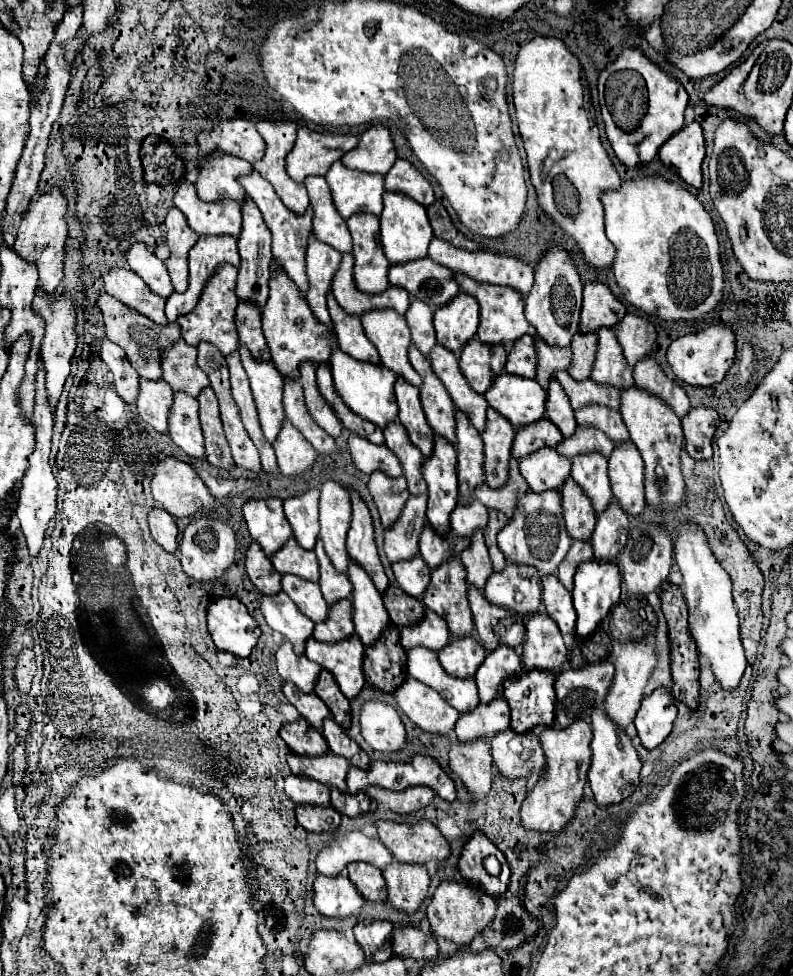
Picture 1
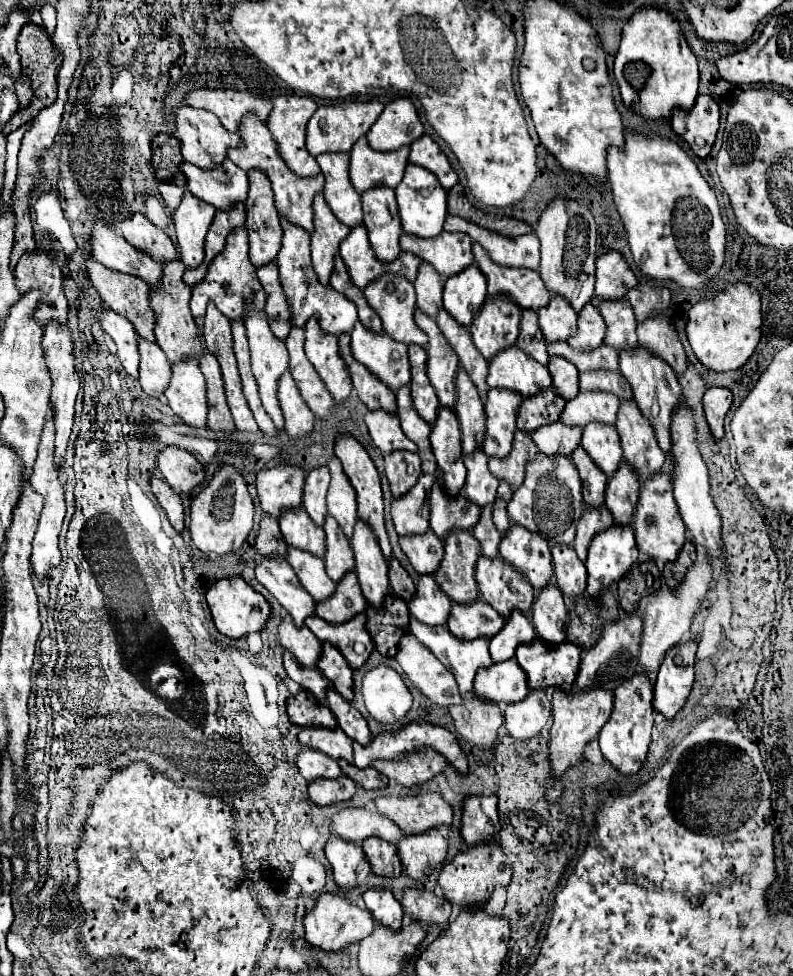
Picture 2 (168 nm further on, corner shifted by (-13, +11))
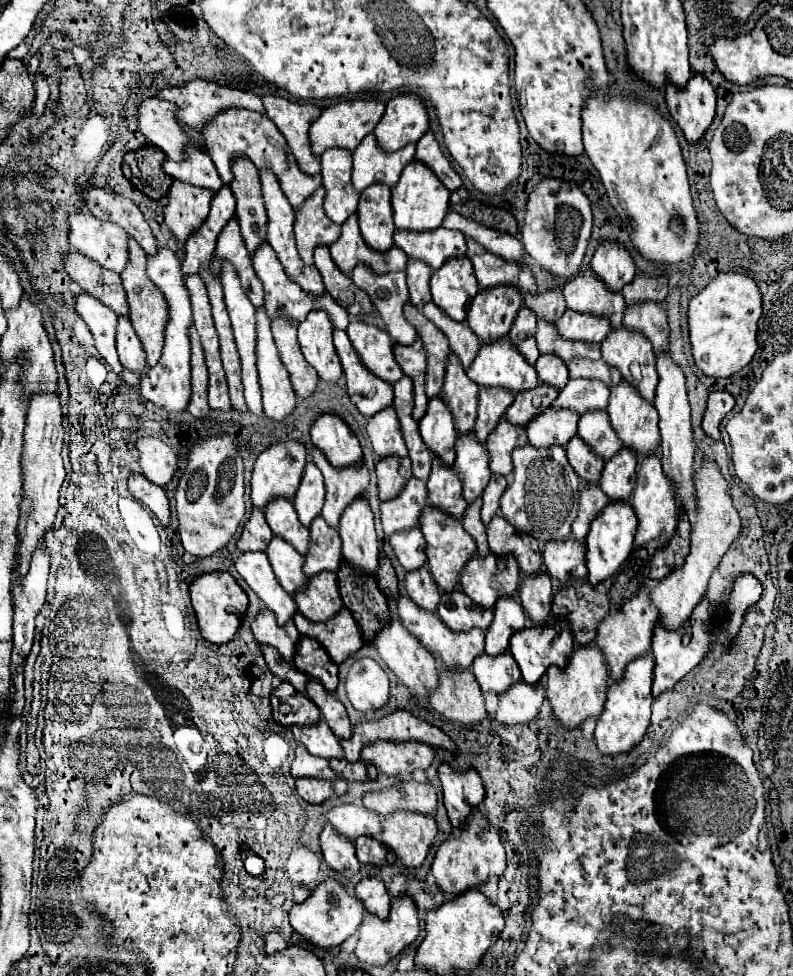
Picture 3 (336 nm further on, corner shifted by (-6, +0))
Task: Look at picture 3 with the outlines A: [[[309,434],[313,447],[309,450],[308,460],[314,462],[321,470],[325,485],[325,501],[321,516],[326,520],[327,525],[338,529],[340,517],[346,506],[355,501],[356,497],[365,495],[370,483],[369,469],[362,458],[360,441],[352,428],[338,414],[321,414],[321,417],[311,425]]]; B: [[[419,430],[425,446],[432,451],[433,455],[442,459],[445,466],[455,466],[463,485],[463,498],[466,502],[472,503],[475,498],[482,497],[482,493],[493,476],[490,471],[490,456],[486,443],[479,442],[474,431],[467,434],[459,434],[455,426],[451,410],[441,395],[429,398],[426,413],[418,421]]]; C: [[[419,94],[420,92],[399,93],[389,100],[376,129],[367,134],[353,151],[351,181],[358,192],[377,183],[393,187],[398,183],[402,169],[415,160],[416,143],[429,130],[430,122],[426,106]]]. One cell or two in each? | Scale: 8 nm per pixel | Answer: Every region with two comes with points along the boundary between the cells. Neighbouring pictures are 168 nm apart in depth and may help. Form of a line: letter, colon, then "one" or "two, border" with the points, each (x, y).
A: two, border (313, 447), (316, 446), (333, 465), (339, 468), (344, 465), (358, 464), (362, 461)
B: two, border (459, 434), (454, 442), (453, 464)
C: two, border (374, 133), (377, 143), (388, 151), (397, 150), (406, 143), (415, 143)

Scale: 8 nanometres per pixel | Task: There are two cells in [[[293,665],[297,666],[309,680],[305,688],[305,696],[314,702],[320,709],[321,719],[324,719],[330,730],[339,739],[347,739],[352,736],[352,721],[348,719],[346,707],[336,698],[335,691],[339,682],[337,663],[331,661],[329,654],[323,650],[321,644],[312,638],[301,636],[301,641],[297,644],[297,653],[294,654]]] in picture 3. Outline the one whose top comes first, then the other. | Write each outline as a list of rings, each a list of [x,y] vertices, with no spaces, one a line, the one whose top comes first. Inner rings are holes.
[[[301,636],[294,654],[293,665],[297,666],[308,677],[316,678],[326,688],[335,693],[338,678],[337,663],[331,661],[329,654],[321,644],[312,638]]]
[[[309,677],[305,696],[320,709],[321,719],[324,719],[337,738],[347,739],[352,736],[352,721],[348,719],[346,707],[336,698],[335,693],[326,690],[316,678]]]

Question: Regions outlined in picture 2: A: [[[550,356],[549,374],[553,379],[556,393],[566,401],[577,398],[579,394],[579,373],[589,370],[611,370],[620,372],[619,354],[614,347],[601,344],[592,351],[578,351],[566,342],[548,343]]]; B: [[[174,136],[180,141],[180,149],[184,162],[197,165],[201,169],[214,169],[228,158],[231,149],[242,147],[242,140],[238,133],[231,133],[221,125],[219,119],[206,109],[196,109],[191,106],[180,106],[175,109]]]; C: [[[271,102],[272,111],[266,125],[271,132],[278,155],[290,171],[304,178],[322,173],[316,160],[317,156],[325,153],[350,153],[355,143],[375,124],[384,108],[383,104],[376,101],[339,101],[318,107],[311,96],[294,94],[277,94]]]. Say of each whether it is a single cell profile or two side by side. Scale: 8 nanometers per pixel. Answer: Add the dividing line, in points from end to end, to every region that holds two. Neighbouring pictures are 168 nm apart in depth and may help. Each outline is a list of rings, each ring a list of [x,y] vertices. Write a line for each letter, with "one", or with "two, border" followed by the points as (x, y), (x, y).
A: two, border (550, 356), (563, 356), (580, 371)
B: one
C: two, border (318, 107), (305, 125), (304, 144), (306, 149), (315, 158)

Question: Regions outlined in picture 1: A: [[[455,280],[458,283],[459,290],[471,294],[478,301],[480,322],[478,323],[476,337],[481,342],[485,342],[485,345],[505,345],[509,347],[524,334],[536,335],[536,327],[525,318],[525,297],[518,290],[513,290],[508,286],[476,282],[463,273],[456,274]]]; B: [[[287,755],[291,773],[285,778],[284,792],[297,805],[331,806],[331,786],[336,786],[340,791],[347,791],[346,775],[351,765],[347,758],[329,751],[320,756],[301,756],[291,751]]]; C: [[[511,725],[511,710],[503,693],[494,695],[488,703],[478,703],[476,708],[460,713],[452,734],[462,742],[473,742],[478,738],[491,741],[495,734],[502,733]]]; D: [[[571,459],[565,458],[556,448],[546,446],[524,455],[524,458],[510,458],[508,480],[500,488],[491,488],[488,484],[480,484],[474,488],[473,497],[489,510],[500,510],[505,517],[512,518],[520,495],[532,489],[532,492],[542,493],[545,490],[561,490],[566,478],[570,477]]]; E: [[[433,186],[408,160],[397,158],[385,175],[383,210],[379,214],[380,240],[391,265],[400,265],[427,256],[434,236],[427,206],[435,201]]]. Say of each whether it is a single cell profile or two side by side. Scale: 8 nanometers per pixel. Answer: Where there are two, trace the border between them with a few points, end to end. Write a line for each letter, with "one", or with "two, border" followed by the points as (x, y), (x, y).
A: one
B: two, border (291, 773), (310, 777), (329, 787)
C: one
D: two, border (519, 459), (518, 469), (529, 488)
E: two, border (385, 191), (403, 192), (426, 207)

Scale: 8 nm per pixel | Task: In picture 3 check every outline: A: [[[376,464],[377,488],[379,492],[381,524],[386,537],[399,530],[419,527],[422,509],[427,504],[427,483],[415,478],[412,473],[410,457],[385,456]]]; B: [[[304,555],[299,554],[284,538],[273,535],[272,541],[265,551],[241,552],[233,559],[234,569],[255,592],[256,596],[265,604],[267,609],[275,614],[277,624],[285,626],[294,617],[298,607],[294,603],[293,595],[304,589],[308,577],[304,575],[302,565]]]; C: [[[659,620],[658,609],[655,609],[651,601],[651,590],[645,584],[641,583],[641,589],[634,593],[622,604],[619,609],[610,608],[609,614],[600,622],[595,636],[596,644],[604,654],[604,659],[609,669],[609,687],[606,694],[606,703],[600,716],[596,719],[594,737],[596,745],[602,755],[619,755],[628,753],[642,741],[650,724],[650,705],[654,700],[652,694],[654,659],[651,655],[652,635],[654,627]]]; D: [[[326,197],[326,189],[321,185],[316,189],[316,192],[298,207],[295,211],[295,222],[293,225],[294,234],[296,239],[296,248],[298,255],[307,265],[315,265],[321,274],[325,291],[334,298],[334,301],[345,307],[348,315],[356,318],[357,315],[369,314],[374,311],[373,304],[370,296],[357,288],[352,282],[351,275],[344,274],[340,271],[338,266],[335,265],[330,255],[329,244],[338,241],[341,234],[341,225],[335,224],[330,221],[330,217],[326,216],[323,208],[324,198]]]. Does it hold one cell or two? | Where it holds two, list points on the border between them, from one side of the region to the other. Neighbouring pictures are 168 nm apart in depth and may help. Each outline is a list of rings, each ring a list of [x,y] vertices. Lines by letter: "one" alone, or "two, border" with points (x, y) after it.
A: two, border (412, 474), (394, 497), (381, 502)
B: two, border (265, 551), (275, 579), (292, 595)
C: two, border (650, 653), (639, 654), (623, 669), (621, 678), (616, 681), (610, 681)
D: two, border (328, 247), (320, 244), (313, 251), (312, 258), (314, 264)

